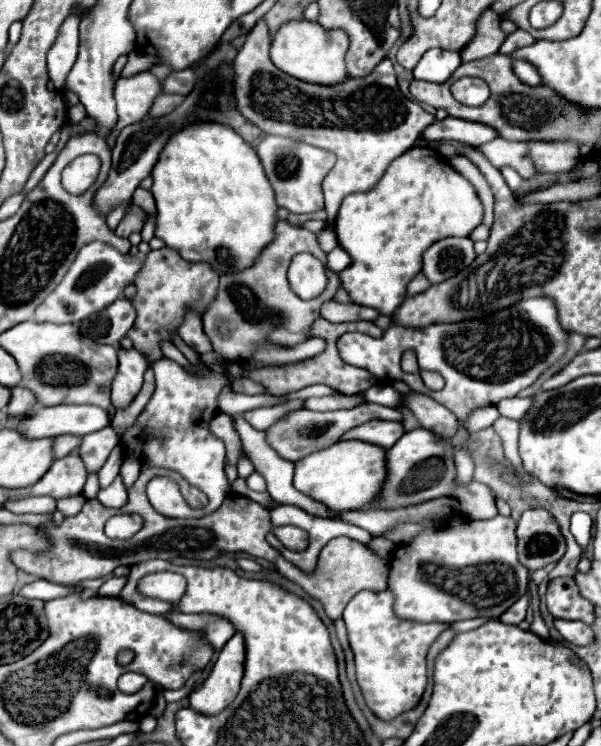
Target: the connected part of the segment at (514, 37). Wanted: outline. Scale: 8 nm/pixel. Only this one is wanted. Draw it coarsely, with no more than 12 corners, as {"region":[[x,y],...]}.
{"region":[[526,30],[506,36],[500,54],[512,54],[516,48],[530,46],[536,40]]}

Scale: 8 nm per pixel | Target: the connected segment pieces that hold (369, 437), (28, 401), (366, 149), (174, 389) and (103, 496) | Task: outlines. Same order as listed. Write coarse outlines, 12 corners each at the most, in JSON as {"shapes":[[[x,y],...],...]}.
{"shapes":[[[370,420],[346,432],[348,440],[362,440],[392,448],[404,434],[398,422]],[[12,388],[8,416],[24,416],[36,408],[28,388]],[[260,20],[234,60],[238,112],[336,154],[328,222],[374,188],[434,116],[390,58],[306,84],[278,70]],[[158,360],[156,390],[122,434],[124,456],[230,494],[210,432],[230,386],[214,370]],[[118,476],[96,498],[108,508],[122,508],[128,494]]]}

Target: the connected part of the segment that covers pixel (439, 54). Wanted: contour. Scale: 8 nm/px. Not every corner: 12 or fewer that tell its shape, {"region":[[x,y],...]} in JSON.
{"region":[[430,50],[414,78],[446,82],[462,64],[460,52]]}

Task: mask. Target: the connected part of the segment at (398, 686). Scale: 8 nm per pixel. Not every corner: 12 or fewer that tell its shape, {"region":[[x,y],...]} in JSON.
{"region":[[392,592],[344,610],[356,680],[392,720],[420,701],[448,624],[400,620]]}

